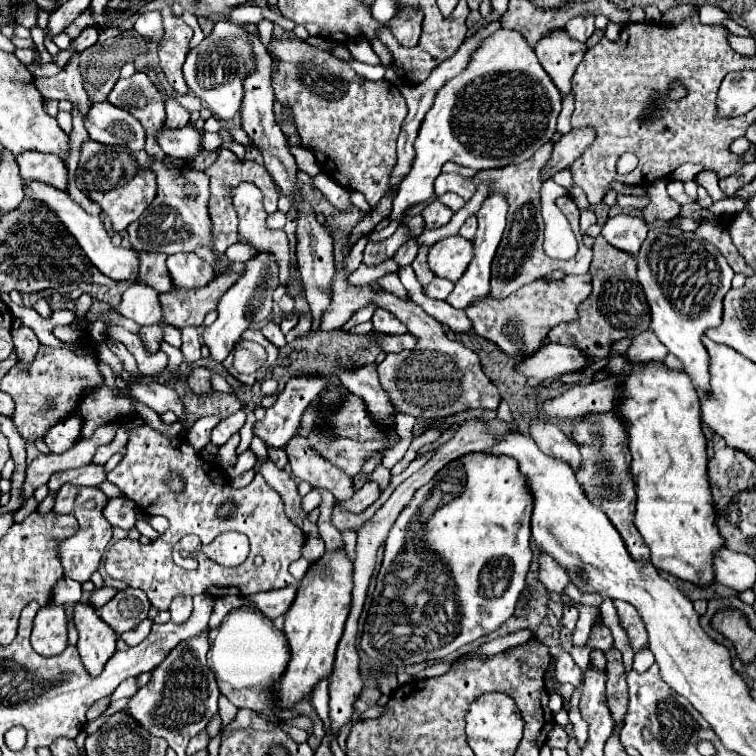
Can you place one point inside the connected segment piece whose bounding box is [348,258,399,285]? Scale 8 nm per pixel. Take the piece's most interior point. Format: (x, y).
(364, 274)

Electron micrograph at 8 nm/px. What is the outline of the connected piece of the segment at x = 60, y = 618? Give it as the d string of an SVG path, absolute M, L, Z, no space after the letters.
M63 605L41 607L33 621L31 645L39 655L53 657L67 649L67 613Z

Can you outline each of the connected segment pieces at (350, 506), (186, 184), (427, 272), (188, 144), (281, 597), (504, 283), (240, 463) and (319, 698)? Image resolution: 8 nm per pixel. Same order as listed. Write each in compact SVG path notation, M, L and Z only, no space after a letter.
M365 483L361 489L355 489L349 501L337 501L337 505L341 505L345 511L361 513L369 505L373 505L377 499L379 499L379 487L375 483Z
M155 161L151 169L157 173L157 197L145 213L129 225L129 241L137 251L161 251L171 255L173 249L193 251L197 245L211 247L211 221L207 213L209 175L191 167L163 167Z
M421 246L418 249L418 254L411 264L413 270L415 271L418 281L423 287L427 286L435 277L434 273L430 270L427 263L427 255L429 252L429 247Z
M183 127L183 129L161 129L157 133L157 141L165 155L175 157L175 159L195 159L203 145L201 145L201 133L195 127Z
M285 587L281 591L273 591L273 593L257 593L257 597L247 597L265 617L275 619L279 615L285 615L287 609L291 607L293 599L295 599L295 591L297 587Z
M547 141L543 147L537 149L537 153L527 159L525 163L519 165L509 165L509 167L501 167L501 169L483 169L477 171L477 175L473 177L473 183L479 187L479 183L483 179L491 179L489 185L489 193L503 193L503 197L509 203L509 213L507 213L507 227L501 239L501 245L497 247L495 259L493 259L493 273L491 273L491 297L495 299L503 299L507 295L511 295L513 291L517 291L519 287L537 281L539 277L551 273L551 271L563 271L567 275L575 273L575 275L585 275L589 271L589 263L591 263L591 249L585 247L581 231L579 231L579 209L573 203L571 197L559 197L557 199L557 207L563 211L563 215L567 217L567 221L571 223L571 229L579 241L579 251L577 257L569 259L569 261L557 261L557 259L549 259L543 251L543 217L541 217L541 197L539 197L539 189L543 185L543 167L547 165L549 157L553 151L553 143Z
M245 451L239 459L237 459L237 463L231 467L231 469L227 469L225 473L227 473L227 477L229 479L235 479L235 477L239 477L241 473L245 473L245 471L249 471L253 465L255 465L255 455L253 455L253 451Z
M321 679L313 693L311 693L311 699L313 699L313 705L317 709L317 715L321 717L323 721L324 731L327 733L331 730L330 728L330 719L329 719L329 707L327 707L327 701L329 701L329 695L327 695L327 685L329 685L329 679Z

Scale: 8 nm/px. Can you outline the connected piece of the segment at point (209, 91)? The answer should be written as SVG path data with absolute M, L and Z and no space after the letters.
M217 21L213 33L205 37L195 49L187 53L183 75L189 89L211 109L219 121L229 121L241 113L243 101L243 81L255 71L255 55L251 47L253 33L245 25L235 25L233 21Z

